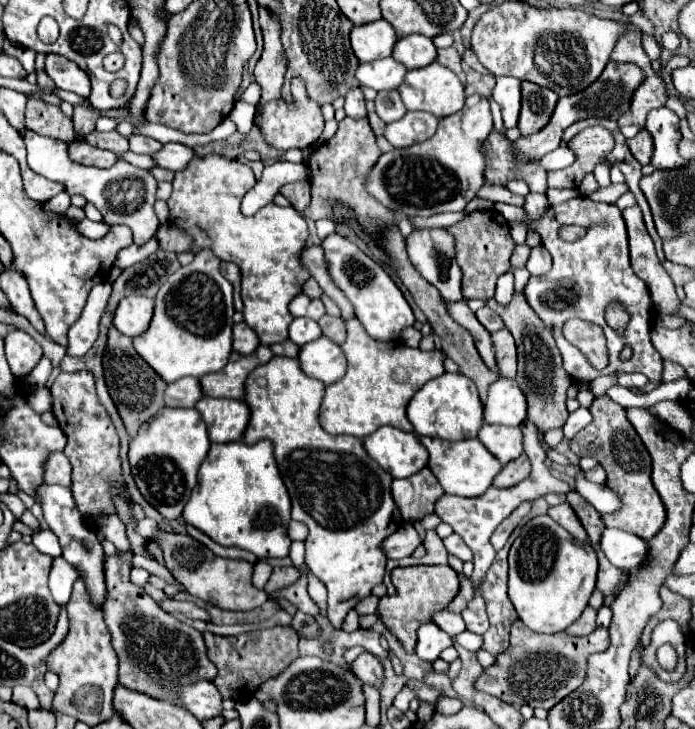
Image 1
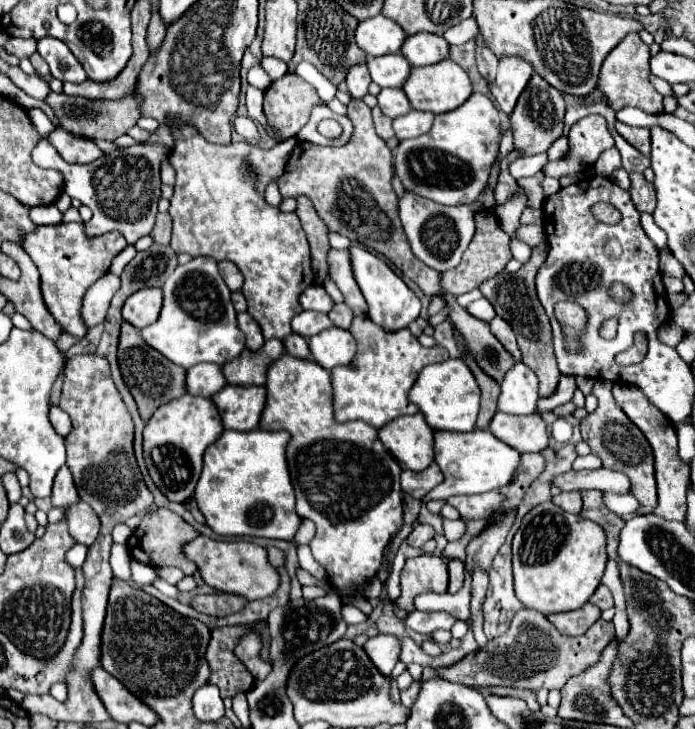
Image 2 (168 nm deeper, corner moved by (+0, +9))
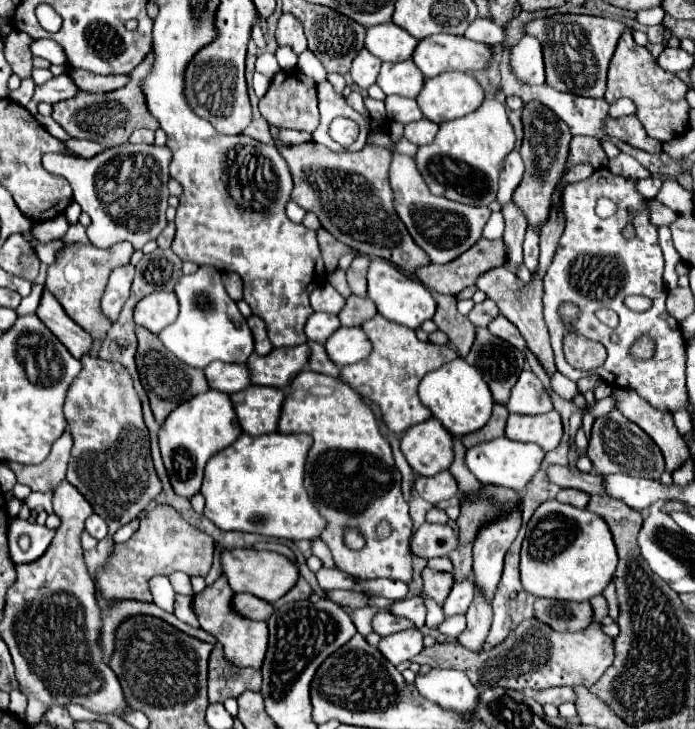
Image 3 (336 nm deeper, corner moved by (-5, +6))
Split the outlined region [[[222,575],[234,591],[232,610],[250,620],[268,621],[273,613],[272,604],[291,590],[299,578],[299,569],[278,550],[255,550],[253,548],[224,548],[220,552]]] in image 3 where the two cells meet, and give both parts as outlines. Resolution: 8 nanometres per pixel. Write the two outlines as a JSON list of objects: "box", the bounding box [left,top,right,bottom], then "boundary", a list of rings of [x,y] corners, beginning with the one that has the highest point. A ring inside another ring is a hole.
[{"box":[220,548,299,604],"boundary":[[[224,548],[220,552],[222,575],[226,577],[234,593],[249,593],[274,604],[291,590],[299,578],[299,569],[278,550],[255,550],[253,548]]]},{"box":[231,593,273,621],"boundary":[[[235,593],[231,605],[236,614],[250,620],[268,621],[273,613],[272,604],[249,593]]]}]

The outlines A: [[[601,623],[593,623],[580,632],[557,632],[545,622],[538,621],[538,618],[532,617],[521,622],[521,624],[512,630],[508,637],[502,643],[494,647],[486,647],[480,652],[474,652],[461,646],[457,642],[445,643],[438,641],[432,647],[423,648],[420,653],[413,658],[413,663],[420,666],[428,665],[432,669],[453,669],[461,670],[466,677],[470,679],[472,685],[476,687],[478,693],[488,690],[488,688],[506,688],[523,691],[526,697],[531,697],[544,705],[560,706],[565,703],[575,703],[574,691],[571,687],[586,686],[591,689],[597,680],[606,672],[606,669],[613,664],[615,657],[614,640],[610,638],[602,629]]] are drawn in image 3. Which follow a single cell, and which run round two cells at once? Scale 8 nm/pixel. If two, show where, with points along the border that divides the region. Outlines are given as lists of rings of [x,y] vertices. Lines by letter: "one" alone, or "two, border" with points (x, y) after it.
A: two, border (570, 688), (552, 686), (543, 689), (525, 688), (522, 690)

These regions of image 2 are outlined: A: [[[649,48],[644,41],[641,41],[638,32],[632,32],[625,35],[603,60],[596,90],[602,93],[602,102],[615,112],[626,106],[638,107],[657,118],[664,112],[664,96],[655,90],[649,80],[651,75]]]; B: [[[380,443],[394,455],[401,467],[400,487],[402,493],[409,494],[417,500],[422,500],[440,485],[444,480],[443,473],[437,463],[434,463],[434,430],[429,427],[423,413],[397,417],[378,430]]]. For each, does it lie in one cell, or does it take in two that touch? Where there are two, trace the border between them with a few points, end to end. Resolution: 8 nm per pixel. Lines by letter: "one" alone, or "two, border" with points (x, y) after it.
A: one
B: two, border (433, 462), (418, 471), (402, 470)

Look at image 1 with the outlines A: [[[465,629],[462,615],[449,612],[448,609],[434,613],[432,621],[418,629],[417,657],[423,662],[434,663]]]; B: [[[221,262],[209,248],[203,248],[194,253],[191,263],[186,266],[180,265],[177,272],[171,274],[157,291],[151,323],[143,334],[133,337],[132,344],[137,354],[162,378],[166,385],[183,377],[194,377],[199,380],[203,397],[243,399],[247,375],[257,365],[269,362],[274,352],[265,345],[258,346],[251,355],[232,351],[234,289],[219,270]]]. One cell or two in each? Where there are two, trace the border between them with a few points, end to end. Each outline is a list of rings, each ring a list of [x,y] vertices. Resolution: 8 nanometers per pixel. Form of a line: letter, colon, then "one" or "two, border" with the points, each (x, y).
A: two, border (432, 622), (436, 623), (453, 639)
B: two, border (231, 350), (222, 368), (205, 373), (198, 378)

